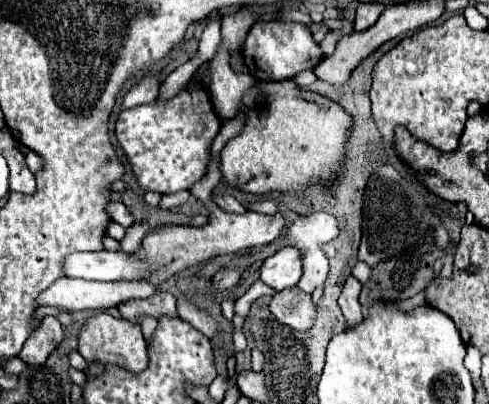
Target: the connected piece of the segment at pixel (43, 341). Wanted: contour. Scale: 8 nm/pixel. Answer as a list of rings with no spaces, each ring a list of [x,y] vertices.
[[[45,317],[41,327],[35,329],[25,341],[19,359],[23,359],[29,365],[43,365],[47,357],[53,353],[53,349],[61,345],[63,337],[65,337],[63,325],[55,317]]]

